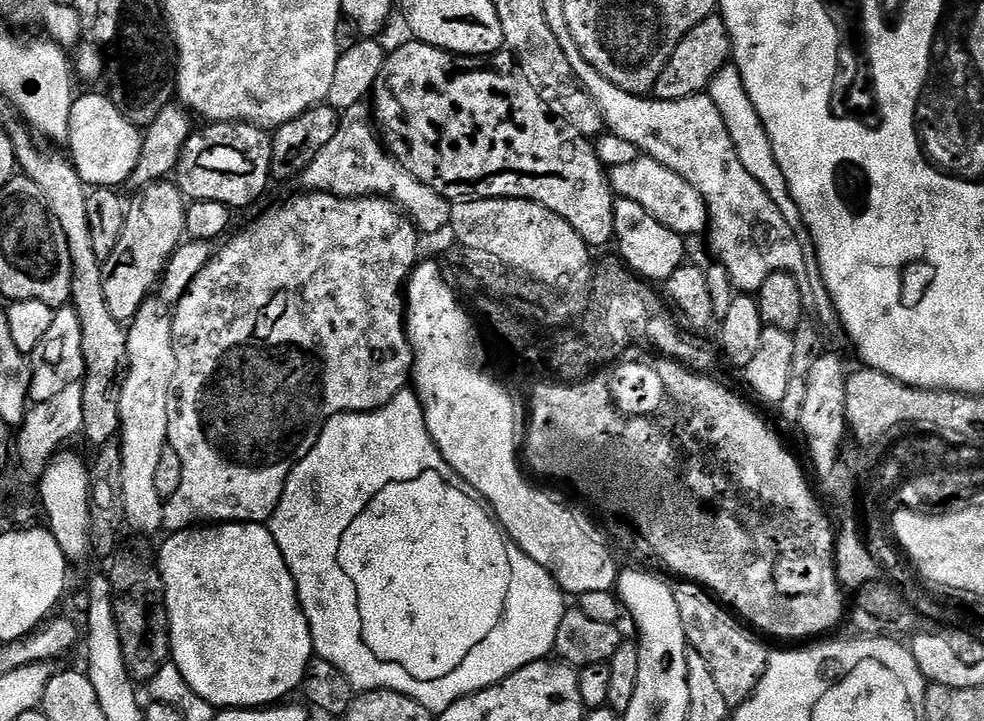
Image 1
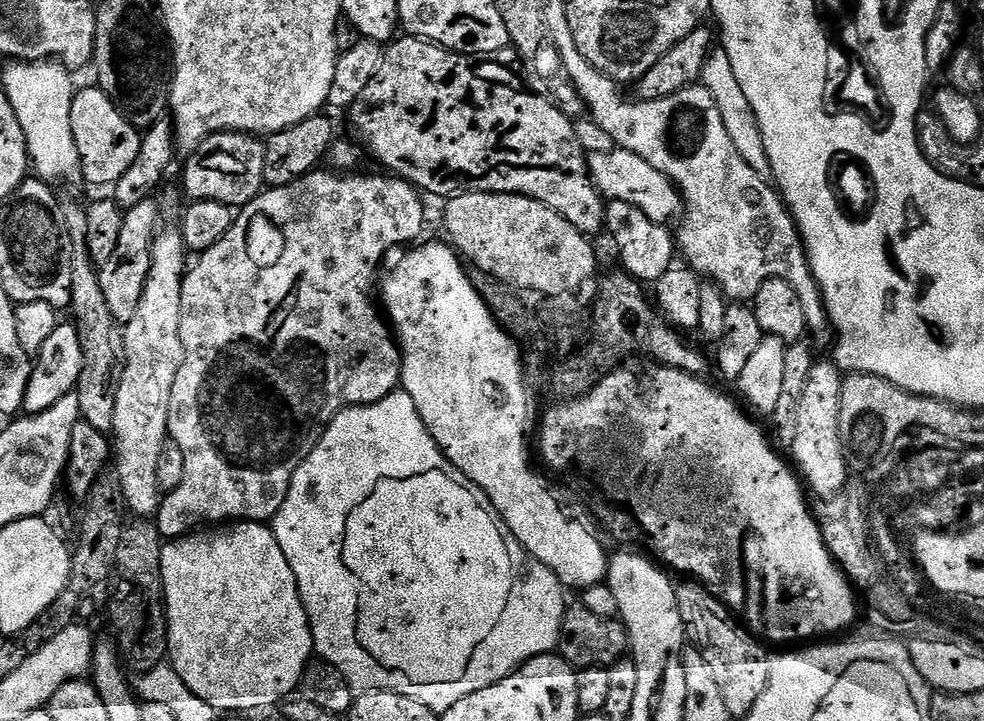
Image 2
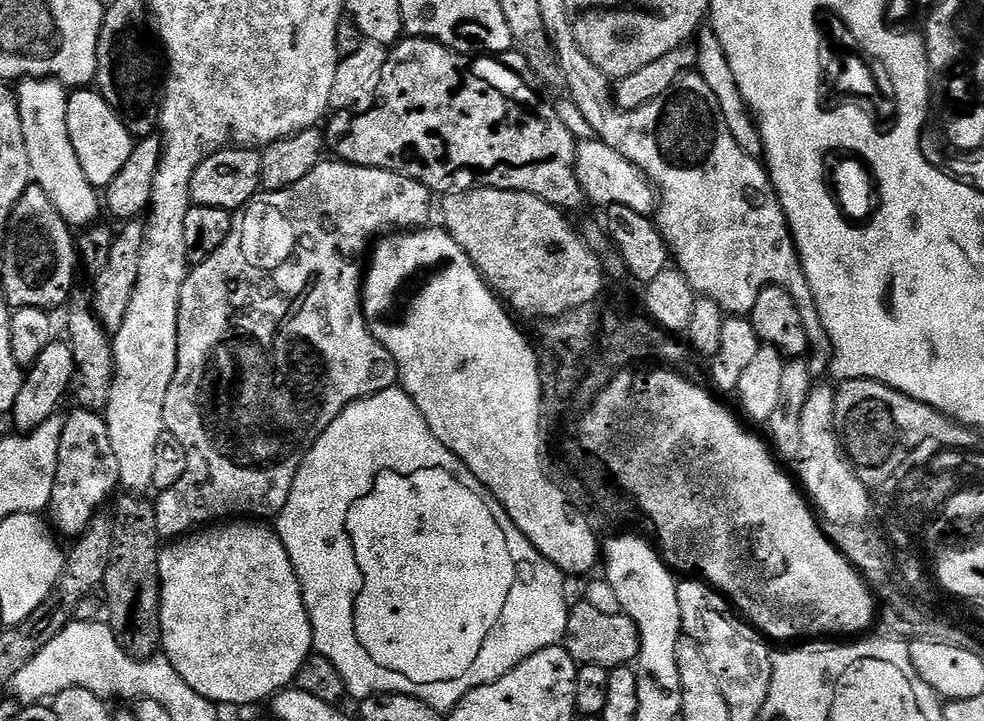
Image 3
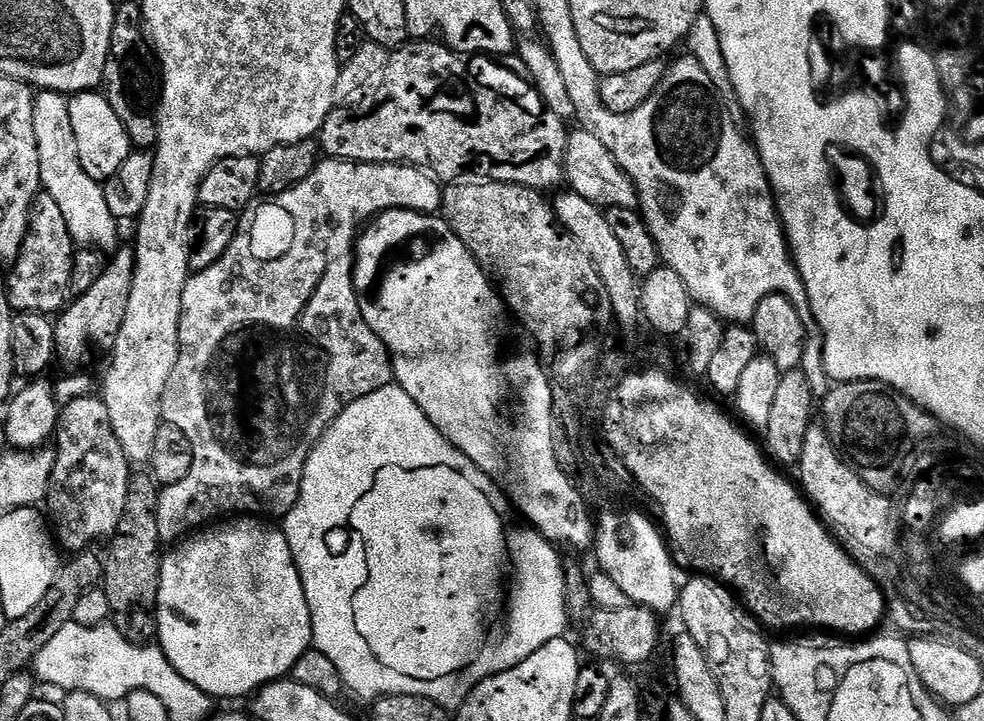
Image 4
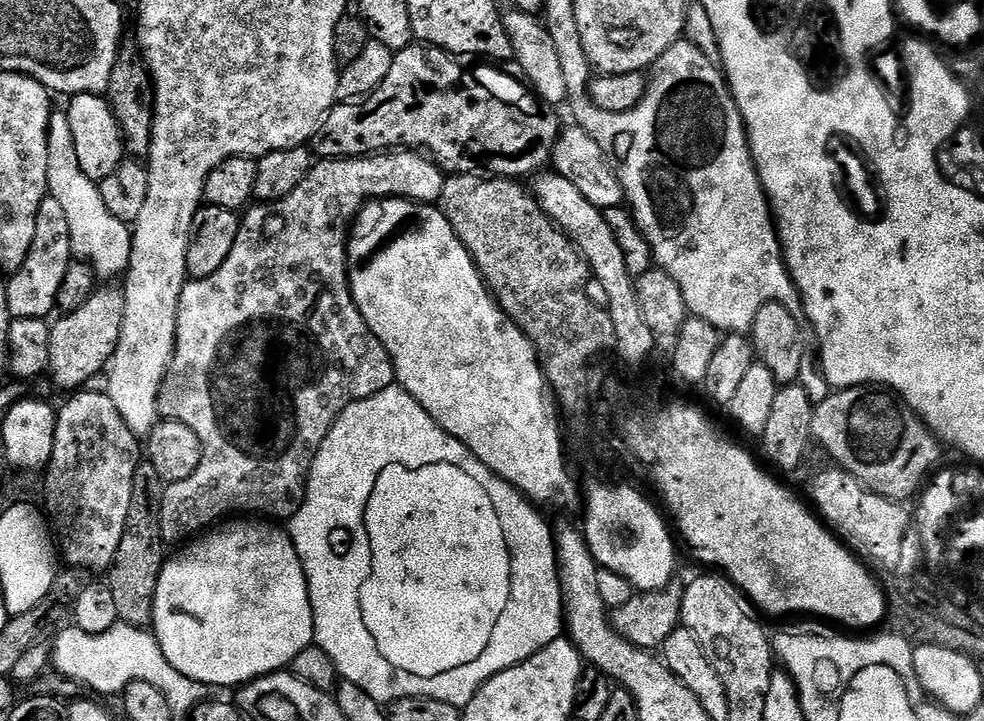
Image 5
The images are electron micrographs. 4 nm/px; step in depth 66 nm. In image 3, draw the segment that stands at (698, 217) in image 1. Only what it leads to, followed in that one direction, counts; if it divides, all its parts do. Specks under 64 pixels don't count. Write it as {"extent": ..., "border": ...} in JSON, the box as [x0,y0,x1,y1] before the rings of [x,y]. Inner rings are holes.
{"extent":[576,138,658,216],"border":[[[599,138],[581,140],[576,146],[576,177],[589,201],[600,204],[601,209],[610,206],[626,206],[643,216],[652,216],[658,207],[655,184],[630,158],[622,158],[618,150],[606,146]]]}

